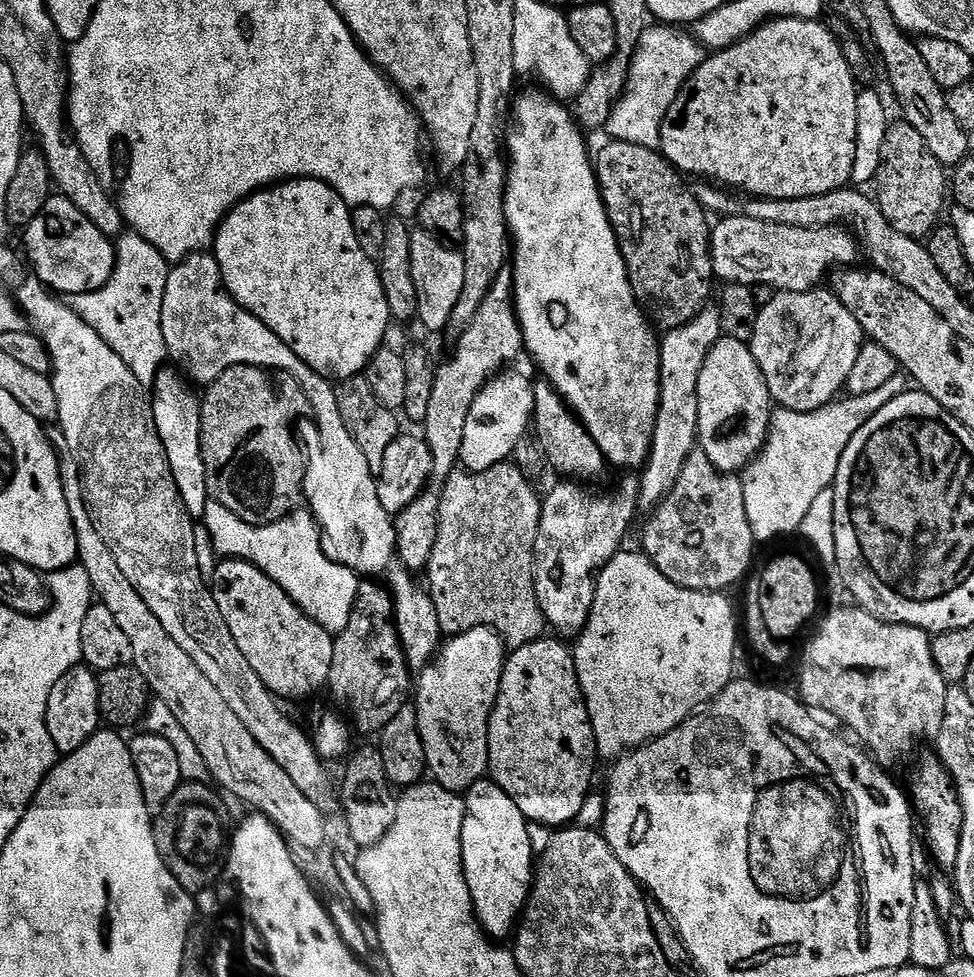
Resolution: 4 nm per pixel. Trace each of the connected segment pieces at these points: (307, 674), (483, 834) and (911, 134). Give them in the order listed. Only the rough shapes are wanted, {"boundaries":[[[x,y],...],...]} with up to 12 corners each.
{"boundaries":[[[224,558],[214,602],[281,701],[324,692],[333,633],[249,562]],[[490,778],[464,796],[476,920],[513,935],[532,891],[529,820]],[[903,118],[882,142],[874,199],[898,234],[941,223],[950,180]]]}

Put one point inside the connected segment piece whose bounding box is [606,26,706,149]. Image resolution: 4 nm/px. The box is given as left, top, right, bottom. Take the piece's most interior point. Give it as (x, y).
(665, 57)

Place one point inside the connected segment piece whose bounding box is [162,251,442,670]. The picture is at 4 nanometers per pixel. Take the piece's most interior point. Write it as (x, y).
(207, 332)

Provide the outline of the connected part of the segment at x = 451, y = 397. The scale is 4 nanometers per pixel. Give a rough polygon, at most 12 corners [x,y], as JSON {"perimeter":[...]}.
{"perimeter":[[511,271],[459,333],[422,408],[430,480],[457,471],[466,414],[525,351]]}

